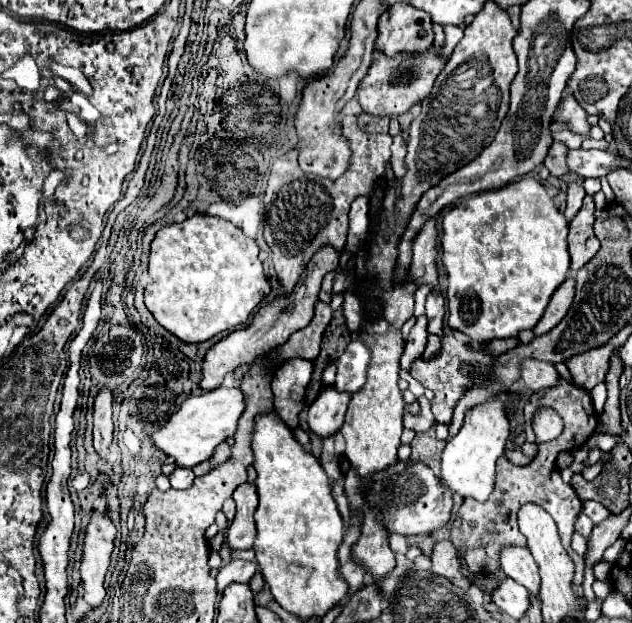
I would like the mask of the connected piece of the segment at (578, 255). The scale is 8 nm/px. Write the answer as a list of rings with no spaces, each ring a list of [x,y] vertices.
[[[584,196],[584,204],[580,212],[570,222],[568,248],[570,248],[570,260],[572,260],[572,268],[570,268],[572,274],[576,274],[590,260],[590,256],[596,256],[600,248],[600,242],[592,230],[594,212],[596,212],[594,196]]]

